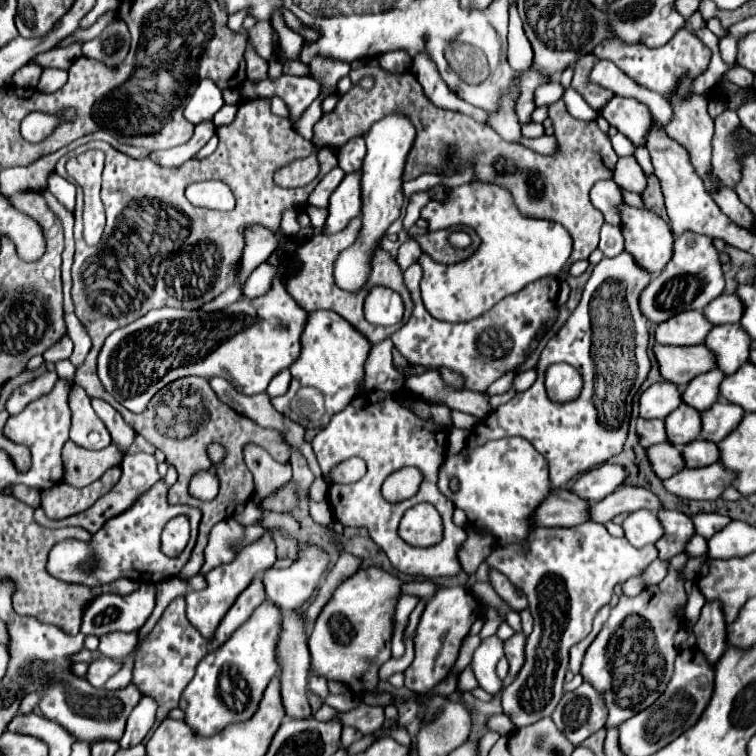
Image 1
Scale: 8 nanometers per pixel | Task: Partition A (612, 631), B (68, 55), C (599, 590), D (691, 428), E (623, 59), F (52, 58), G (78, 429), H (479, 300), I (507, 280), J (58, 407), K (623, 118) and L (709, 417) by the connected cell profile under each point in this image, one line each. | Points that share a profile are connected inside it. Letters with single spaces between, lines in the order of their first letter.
A
B F
C
D
E
G
H I
J
K
L

